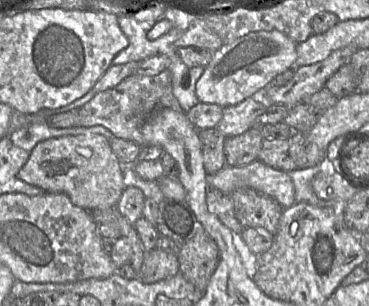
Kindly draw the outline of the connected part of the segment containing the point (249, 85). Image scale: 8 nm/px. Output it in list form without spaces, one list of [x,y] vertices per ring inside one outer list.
[[[257,31],[224,43],[213,52],[211,61],[196,83],[199,102],[222,108],[239,104],[249,97],[260,97],[265,88],[280,73],[295,68],[297,43],[280,31]]]

